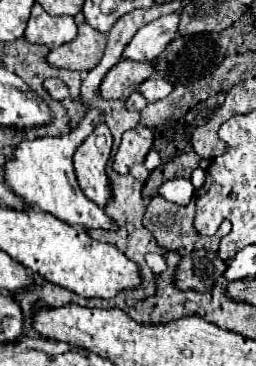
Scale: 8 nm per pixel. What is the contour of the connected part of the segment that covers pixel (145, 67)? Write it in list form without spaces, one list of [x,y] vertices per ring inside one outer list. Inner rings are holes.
[[[121,59],[115,67],[109,69],[105,81],[99,87],[103,99],[121,99],[129,93],[135,93],[139,85],[155,73],[153,61],[133,61]]]

